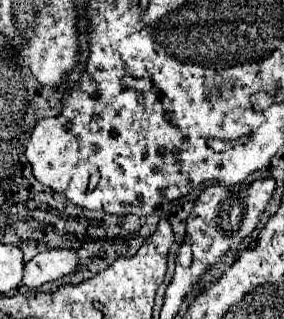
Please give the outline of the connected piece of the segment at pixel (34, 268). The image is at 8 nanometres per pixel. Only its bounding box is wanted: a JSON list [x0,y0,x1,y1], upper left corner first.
[23,250,79,290]

